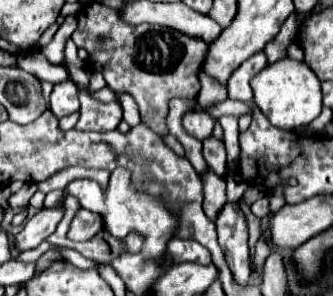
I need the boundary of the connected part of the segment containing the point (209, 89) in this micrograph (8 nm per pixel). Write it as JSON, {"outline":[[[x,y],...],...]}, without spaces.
{"outline":[[[200,70],[200,74],[198,74],[198,78],[200,78],[200,94],[198,94],[198,104],[204,108],[204,110],[208,110],[210,106],[214,106],[216,102],[222,102],[222,100],[226,100],[228,98],[228,90],[226,90],[226,84],[220,84],[216,78],[212,78],[212,76],[208,76],[204,70]]]}

